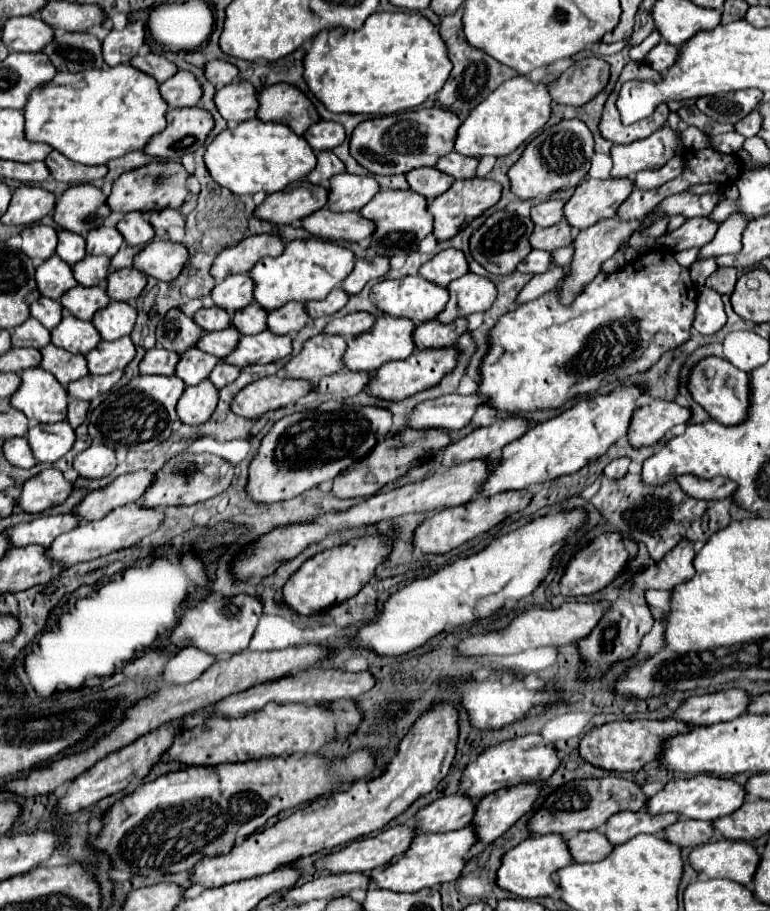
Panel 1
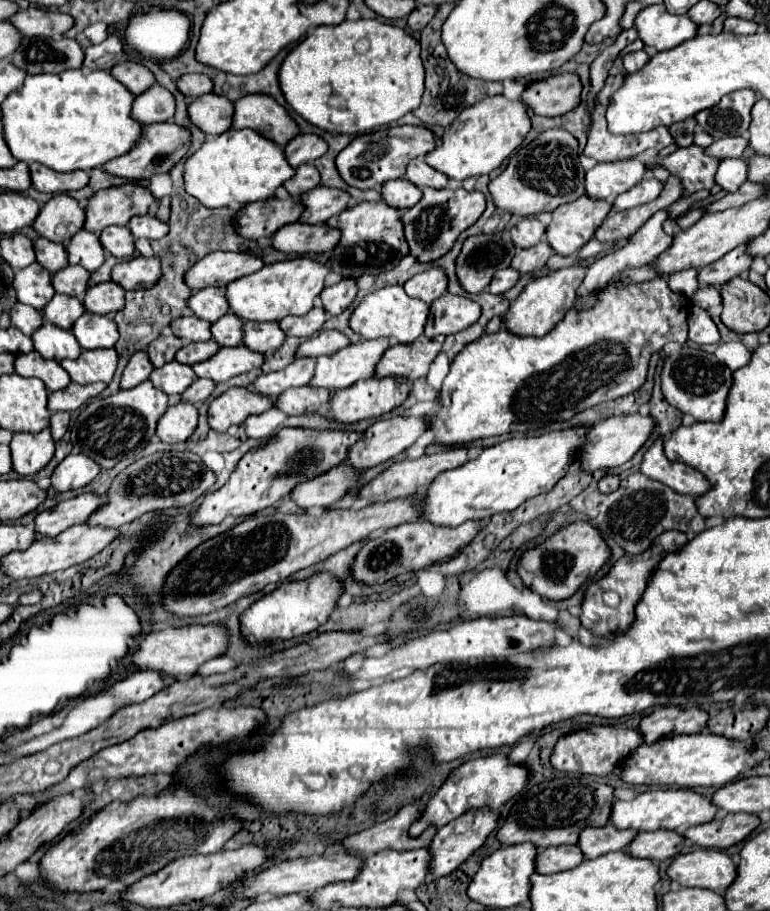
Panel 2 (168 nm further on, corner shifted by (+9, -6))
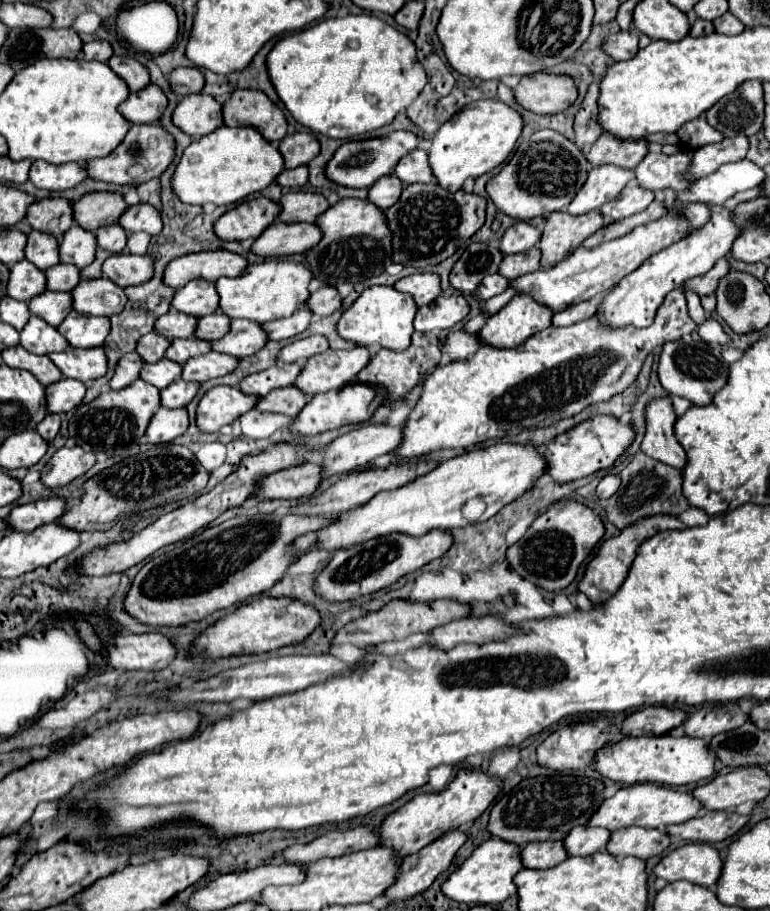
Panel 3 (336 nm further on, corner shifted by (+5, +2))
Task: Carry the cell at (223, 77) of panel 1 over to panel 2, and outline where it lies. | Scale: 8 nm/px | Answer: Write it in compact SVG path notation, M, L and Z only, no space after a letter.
M185 74L177 78L177 90L187 98L197 98L209 94L213 90L213 82L205 74Z

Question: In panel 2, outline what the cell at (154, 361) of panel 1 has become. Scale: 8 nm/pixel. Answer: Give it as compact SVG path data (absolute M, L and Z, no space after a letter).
M135 352L129 360L129 364L123 370L121 390L129 390L129 388L135 388L137 384L145 382L151 372L153 372L153 364L147 360L147 354L145 352Z

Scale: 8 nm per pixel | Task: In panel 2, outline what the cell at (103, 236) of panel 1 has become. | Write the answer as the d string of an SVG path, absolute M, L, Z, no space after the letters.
M81 230L67 244L67 258L69 264L79 264L85 270L95 272L105 260L105 250L95 234Z

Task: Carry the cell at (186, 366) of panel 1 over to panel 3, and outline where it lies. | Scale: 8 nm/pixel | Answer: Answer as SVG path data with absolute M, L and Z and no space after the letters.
M163 358L155 364L145 364L141 370L141 378L161 390L161 388L167 388L167 384L175 382L181 376L181 370L183 370L181 364L175 364L173 360Z

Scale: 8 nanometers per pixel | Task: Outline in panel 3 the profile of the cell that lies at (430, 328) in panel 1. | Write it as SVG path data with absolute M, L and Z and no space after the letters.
M415 332L413 334L413 342L407 350L403 352L391 352L387 348L381 348L373 358L371 362L357 374L357 382L363 382L363 384L381 384L387 388L389 392L389 400L385 404L389 404L391 400L405 400L407 392L417 384L417 380L421 378L421 374L429 368L435 368L441 360L441 342L437 338L437 334L433 332Z

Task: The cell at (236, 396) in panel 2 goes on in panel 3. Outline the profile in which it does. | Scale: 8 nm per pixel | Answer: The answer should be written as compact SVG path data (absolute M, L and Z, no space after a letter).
M215 386L197 406L197 426L203 432L219 432L221 426L233 424L233 420L255 408L255 404L257 396L247 396L237 386Z

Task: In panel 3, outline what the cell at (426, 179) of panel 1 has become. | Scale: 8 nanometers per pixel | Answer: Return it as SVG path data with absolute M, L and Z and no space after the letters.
M395 174L383 176L381 180L377 180L377 182L369 188L369 200L371 200L375 206L379 206L381 210L387 210L387 208L391 208L391 206L399 200L403 188L405 188L405 184L403 184Z

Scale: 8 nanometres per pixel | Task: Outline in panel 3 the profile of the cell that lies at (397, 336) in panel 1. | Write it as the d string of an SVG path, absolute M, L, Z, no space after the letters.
M355 346L351 350L327 350L307 360L295 386L305 394L321 394L339 390L355 380L355 376L371 360L367 346Z

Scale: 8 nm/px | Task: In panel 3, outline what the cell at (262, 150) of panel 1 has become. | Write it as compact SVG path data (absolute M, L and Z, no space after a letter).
M221 126L215 132L193 140L185 148L173 176L173 192L187 204L233 204L273 184L283 168L285 160L277 152L277 146L263 140L255 128Z

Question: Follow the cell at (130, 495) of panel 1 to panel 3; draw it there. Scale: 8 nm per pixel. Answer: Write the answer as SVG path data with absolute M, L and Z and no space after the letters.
M45 498L31 504L15 506L9 514L7 522L11 530L19 532L31 532L43 524L57 522L63 512L67 512L67 500L65 498Z

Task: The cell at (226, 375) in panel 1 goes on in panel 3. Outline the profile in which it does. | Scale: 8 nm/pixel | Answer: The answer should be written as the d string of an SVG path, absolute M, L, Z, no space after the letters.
M181 378L161 390L161 406L165 408L185 408L197 394L199 382L183 382Z

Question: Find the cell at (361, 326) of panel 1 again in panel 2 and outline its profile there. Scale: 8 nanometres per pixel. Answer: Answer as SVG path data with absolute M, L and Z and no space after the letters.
M325 330L325 332L319 332L319 334L307 338L297 348L297 356L317 358L321 354L335 354L337 350L345 348L347 344L349 344L349 340L341 332L337 332L337 330Z

